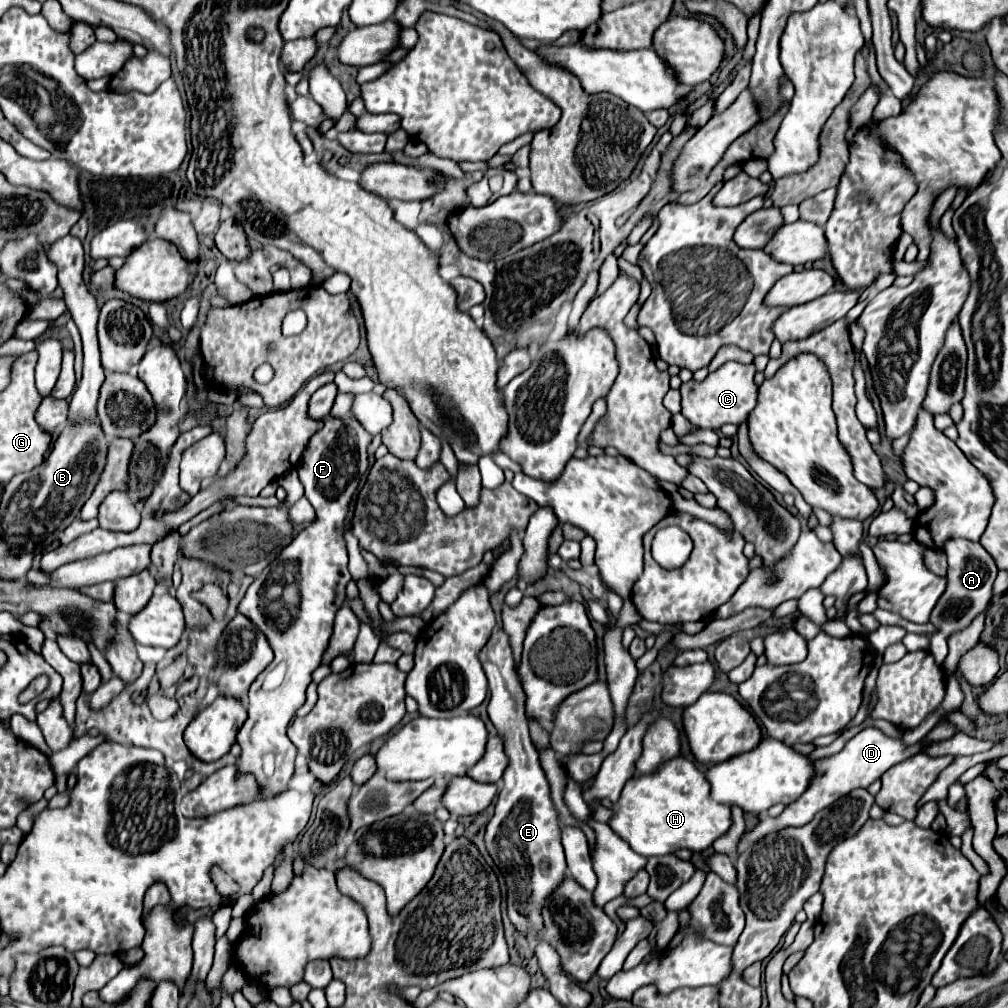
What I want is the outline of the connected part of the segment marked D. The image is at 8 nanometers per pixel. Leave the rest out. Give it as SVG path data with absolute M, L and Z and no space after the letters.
M871 726L863 728L859 734L855 734L845 744L845 748L839 754L835 754L831 758L817 760L817 780L813 780L809 790L797 802L789 804L779 818L769 818L769 816L763 818L757 824L757 828L753 828L755 840L767 836L769 832L787 828L787 826L803 826L803 824L807 824L817 812L821 812L823 808L827 808L833 802L837 802L839 796L849 794L853 788L869 788L877 778L883 776L885 770L889 770L893 764L899 764L901 760L905 760L907 756L917 754L917 752L919 752L919 744L915 744L911 748L905 748L903 740L889 738L879 728L871 728Z

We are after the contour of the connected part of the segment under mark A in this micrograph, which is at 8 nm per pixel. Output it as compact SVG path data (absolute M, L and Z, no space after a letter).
M967 542L967 544L945 544L945 554L947 554L947 586L945 592L941 594L941 600L937 600L929 622L937 628L937 632L931 636L931 646L929 652L933 658L943 664L947 656L947 642L949 636L955 632L961 632L963 628L971 626L971 622L987 610L991 596L993 596L993 582L997 576L997 568L993 558L983 550L981 544L977 542Z

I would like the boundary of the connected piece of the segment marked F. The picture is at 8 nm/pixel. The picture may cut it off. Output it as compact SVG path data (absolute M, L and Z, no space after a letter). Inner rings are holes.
M329 416L323 420L323 426L311 436L301 456L301 464L297 466L299 480L305 486L305 498L315 508L317 520L303 528L281 550L281 556L277 556L277 560L273 560L273 564L255 578L239 604L239 612L249 616L255 628L265 632L265 638L275 654L275 660L249 688L249 718L237 734L237 742L241 746L239 770L255 774L267 796L287 790L287 782L293 776L297 748L287 738L285 730L295 716L295 710L305 702L305 688L311 682L311 672L321 662L321 654L325 652L333 630L333 618L343 606L345 586L351 580L343 534L349 504L359 486L367 480L371 468L367 454L369 444L371 434L365 432L353 416ZM279 662L287 662L283 682L277 688L263 688L265 678Z

